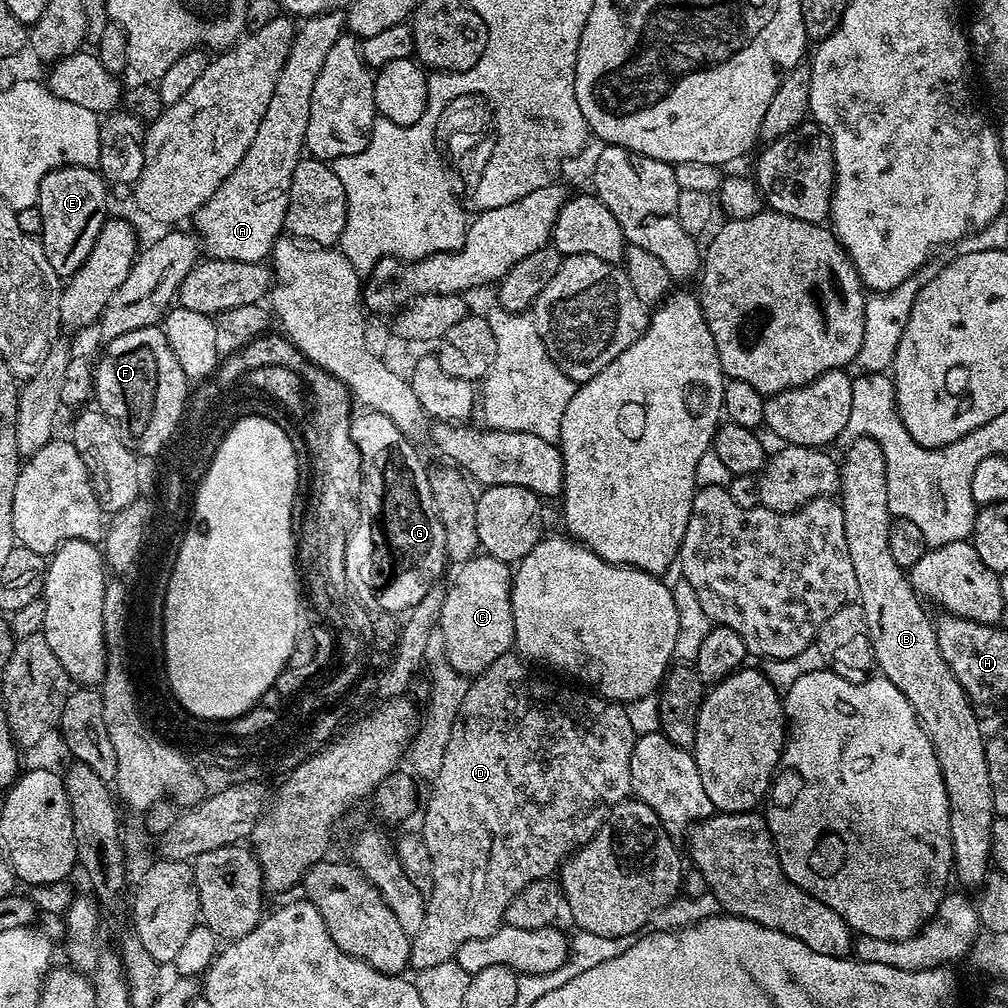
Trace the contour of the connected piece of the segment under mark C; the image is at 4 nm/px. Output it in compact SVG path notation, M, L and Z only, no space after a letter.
M489 554L473 556L459 565L457 572L460 573L456 581L444 592L438 631L444 637L449 665L460 672L479 674L499 656L509 655L513 647L516 638L512 617L514 572L505 561Z

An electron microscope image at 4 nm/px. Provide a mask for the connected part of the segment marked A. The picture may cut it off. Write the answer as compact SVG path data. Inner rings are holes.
M325 10L309 16L301 23L304 25L300 24L295 29L294 39L287 45L284 65L263 105L264 117L244 157L242 152L228 175L216 185L213 195L195 209L199 239L202 244L204 239L205 246L212 251L209 253L217 260L241 260L247 264L263 261L281 235L284 216L288 213L292 175L306 148L304 135L310 118L314 82L318 78L318 70L322 70L327 51L346 28L345 13L336 11Z

